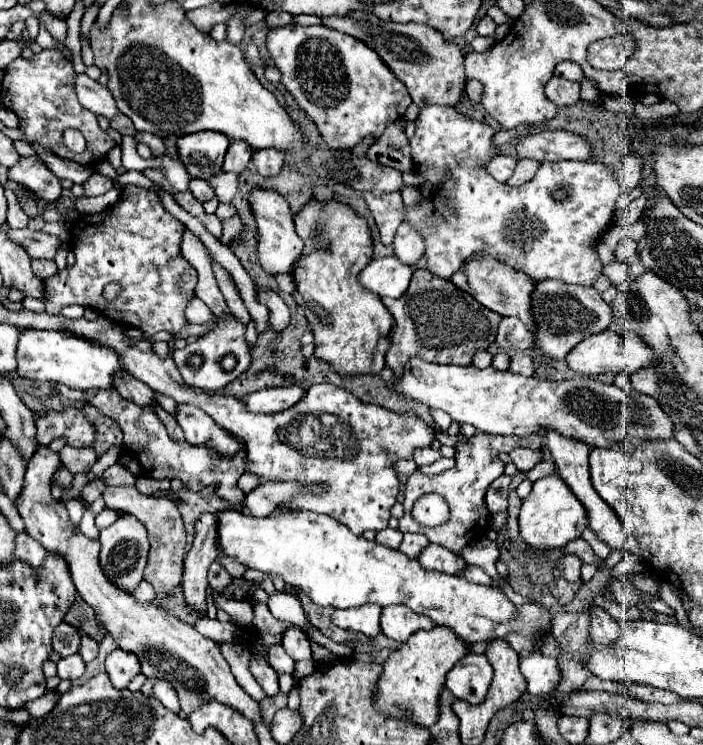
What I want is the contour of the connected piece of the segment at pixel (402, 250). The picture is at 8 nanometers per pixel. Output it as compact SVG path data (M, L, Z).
M410 222L400 224L394 238L394 254L408 266L416 266L416 262L424 254L424 238Z

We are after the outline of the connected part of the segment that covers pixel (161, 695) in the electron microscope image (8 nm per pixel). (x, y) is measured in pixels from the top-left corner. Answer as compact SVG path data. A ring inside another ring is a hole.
M158 680L154 686L154 696L172 712L180 712L180 702L178 702L178 694L174 690L174 686L166 680Z

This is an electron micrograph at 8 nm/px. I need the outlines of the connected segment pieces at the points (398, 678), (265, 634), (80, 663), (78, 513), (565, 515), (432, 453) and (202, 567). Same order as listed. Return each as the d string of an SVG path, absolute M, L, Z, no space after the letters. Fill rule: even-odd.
M434 626L430 630L418 630L382 664L384 672L378 680L376 708L390 716L402 716L402 710L408 710L412 712L412 720L416 724L436 724L440 716L440 692L444 688L444 678L448 670L452 670L454 664L466 654L468 644L460 640L450 628Z
M254 604L254 622L252 622L252 628L262 634L262 646L264 646L264 648L280 642L284 630L286 630L288 626L292 626L292 624L276 620L276 618L270 614L270 610L268 610L266 604Z
M72 654L58 660L58 676L62 680L78 680L86 670L86 662L80 654Z
M68 500L66 502L66 508L68 508L68 512L70 512L70 518L72 518L72 522L80 522L80 518L82 518L82 514L84 514L84 506L82 506L82 502L80 500Z
M556 472L534 482L532 492L522 500L518 520L520 520L520 536L524 538L524 542L542 548L564 548L570 540L580 538L584 528L588 526L586 508Z
M418 448L414 450L414 456L412 460L418 464L418 466L424 466L424 464L432 464L440 458L440 452L438 450L432 450L432 448Z
M200 514L196 520L194 544L184 560L184 598L188 610L206 612L206 574L216 556L216 516Z

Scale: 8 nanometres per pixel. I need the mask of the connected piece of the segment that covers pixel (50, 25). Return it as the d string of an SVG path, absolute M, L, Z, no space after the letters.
M42 14L42 20L44 20L44 26L46 26L46 30L50 32L50 36L56 40L56 42L60 42L60 44L64 44L64 40L66 40L66 22L58 22L58 18L54 18L52 20L52 16L48 16L48 14Z

